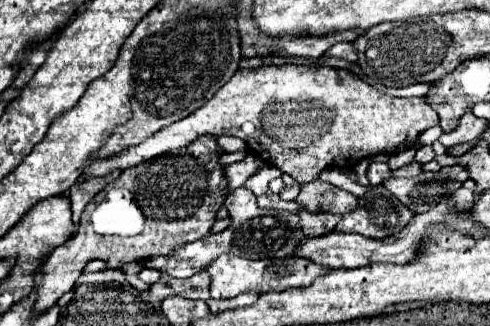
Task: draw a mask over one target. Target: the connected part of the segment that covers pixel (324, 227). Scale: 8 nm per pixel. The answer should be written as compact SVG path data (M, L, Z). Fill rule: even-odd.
M304 210L298 212L298 218L300 218L300 224L302 224L302 230L306 232L306 236L314 234L328 234L334 230L334 226L340 222L340 216L336 214L308 214Z

